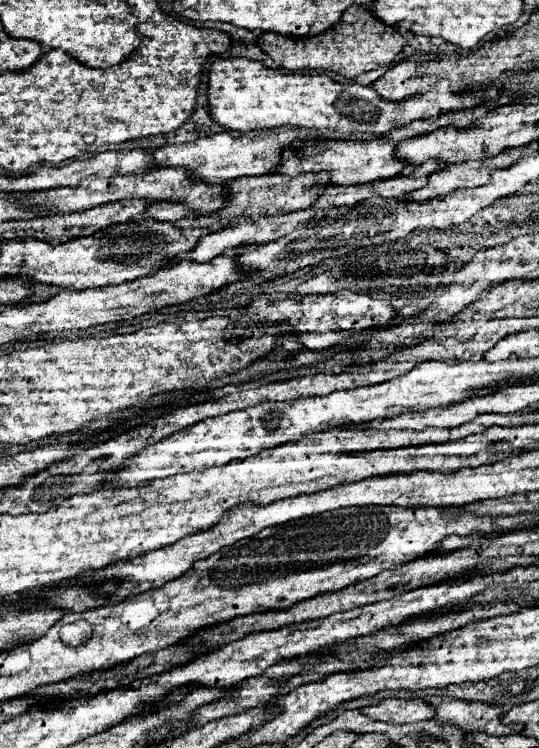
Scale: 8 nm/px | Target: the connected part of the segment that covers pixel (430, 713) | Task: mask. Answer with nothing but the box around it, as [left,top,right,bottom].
[360,699,434,725]

